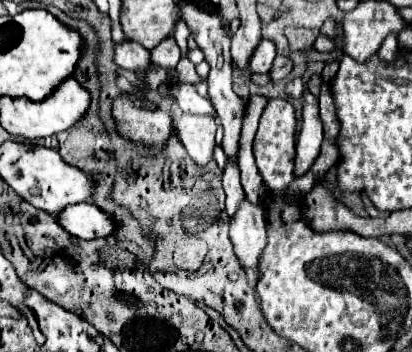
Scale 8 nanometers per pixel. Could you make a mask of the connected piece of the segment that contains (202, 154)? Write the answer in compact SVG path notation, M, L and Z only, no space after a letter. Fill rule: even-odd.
M183 114L175 122L175 130L187 150L187 154L199 164L207 164L213 158L215 130L217 124L209 116L189 116Z

